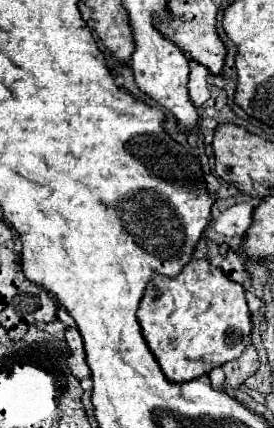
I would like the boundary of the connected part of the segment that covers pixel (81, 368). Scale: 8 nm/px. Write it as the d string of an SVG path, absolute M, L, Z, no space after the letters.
M76 327L66 329L66 343L70 347L70 357L68 357L68 367L76 379L88 379L90 371L84 359L84 345L80 339L80 333Z

